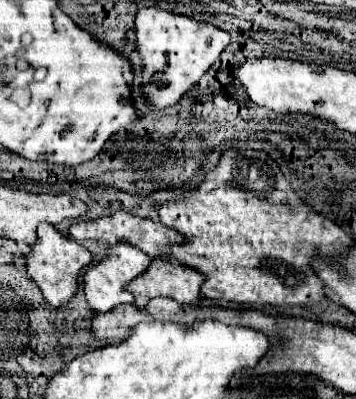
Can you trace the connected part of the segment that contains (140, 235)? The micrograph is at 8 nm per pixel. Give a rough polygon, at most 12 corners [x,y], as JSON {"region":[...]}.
{"region":[[117,211],[77,221],[75,241],[129,241],[167,259],[167,245],[183,241],[151,217]]}

